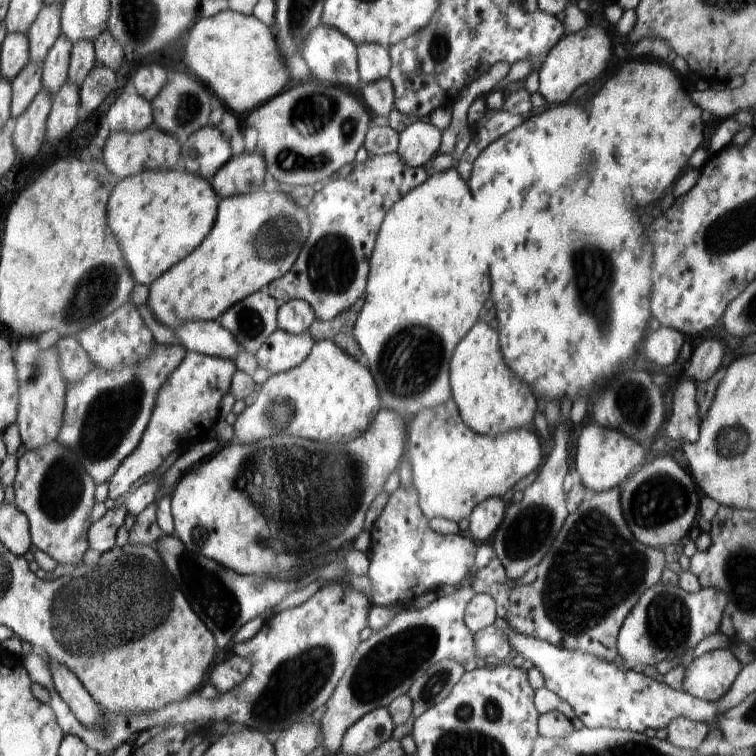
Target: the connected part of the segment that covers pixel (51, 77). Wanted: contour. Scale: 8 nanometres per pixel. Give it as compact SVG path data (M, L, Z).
M60 33L58 40L54 42L54 48L48 50L44 65L44 86L52 92L52 98L56 92L66 84L68 78L69 60L71 57L71 44Z

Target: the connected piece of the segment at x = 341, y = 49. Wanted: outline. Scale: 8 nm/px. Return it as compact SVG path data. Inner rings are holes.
M320 21L320 26L316 26L316 30L312 30L312 34L308 34L308 38L304 40L301 56L308 64L312 76L318 80L326 80L334 86L344 86L344 88L362 88L360 83L360 74L358 74L358 52L356 45L342 34L336 28L324 26Z

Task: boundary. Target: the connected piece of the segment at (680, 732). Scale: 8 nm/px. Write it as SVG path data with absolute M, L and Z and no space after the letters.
M674 718L666 730L668 730L668 742L682 749L696 750L706 738L709 726L704 722L694 722L688 718Z

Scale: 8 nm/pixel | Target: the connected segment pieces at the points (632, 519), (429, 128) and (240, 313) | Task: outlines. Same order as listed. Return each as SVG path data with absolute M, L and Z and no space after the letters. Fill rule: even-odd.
M668 456L642 466L620 492L623 515L632 534L641 543L657 549L677 544L688 534L698 514L700 497L690 476Z
M416 121L399 133L398 154L408 166L419 167L438 155L442 132L432 123Z
M256 291L231 306L218 322L246 352L255 355L267 338L279 328L278 300L265 291Z

